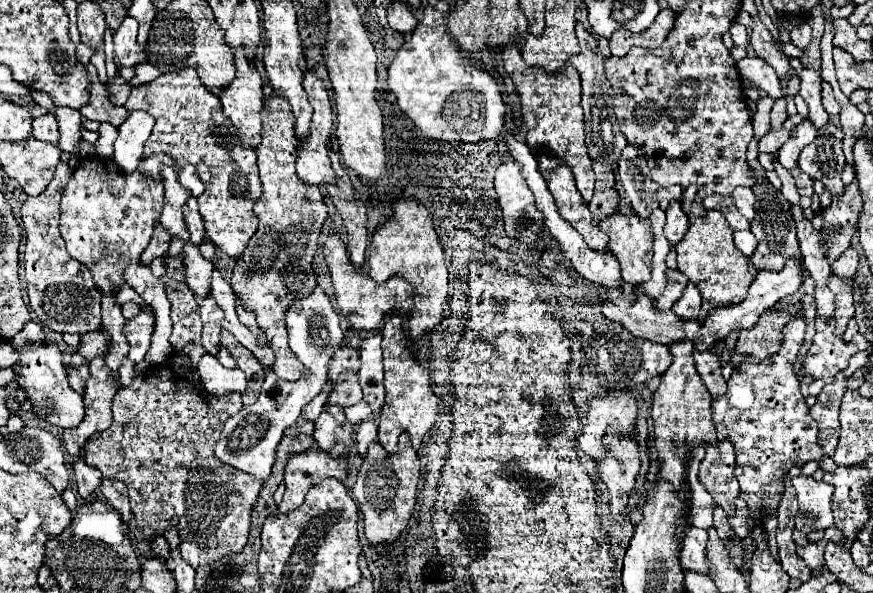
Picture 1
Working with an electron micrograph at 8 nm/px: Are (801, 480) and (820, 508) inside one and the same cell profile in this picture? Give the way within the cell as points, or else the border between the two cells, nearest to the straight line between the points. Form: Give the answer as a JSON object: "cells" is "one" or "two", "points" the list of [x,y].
{"cells":"one","points":[[821,502]]}

